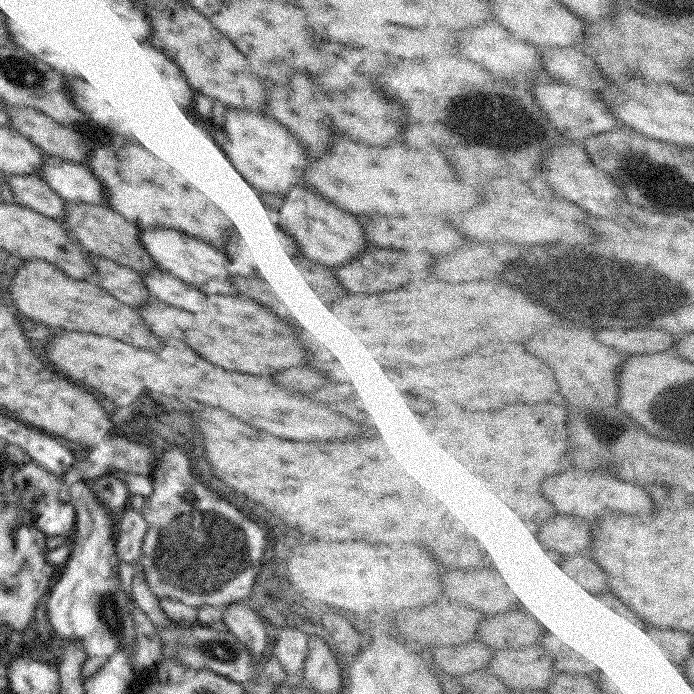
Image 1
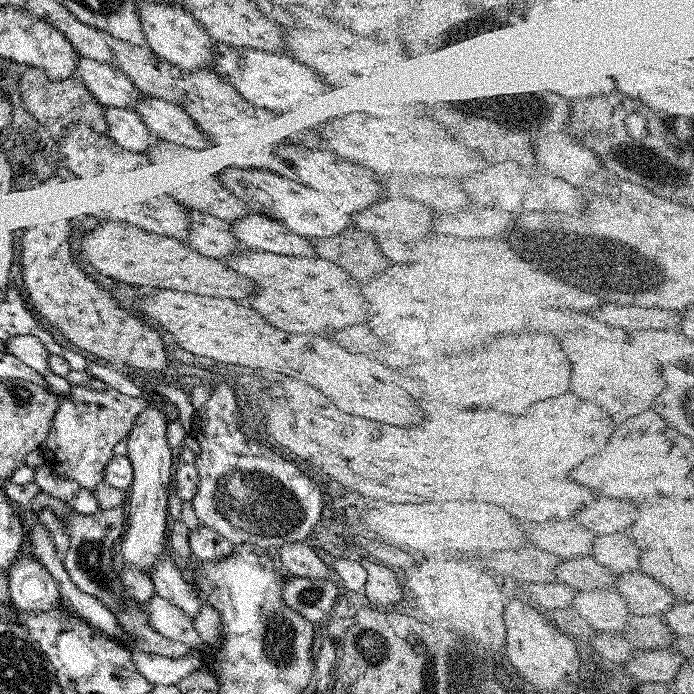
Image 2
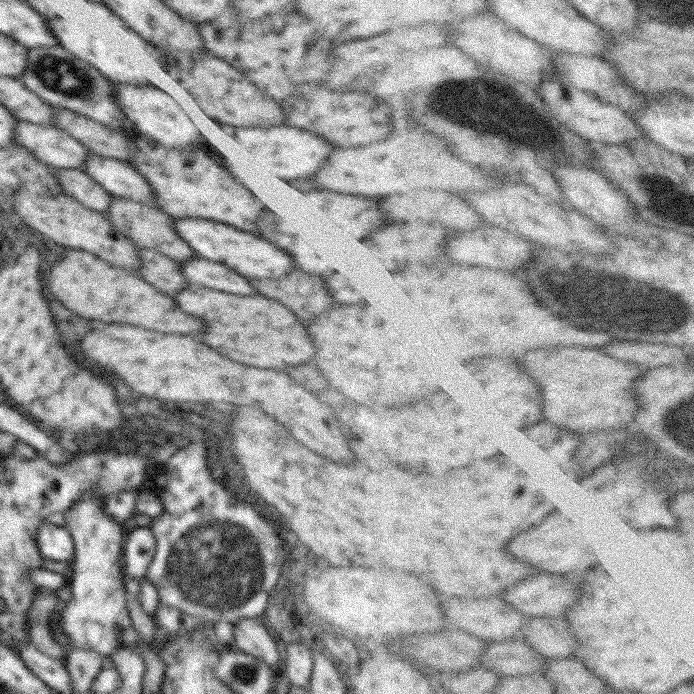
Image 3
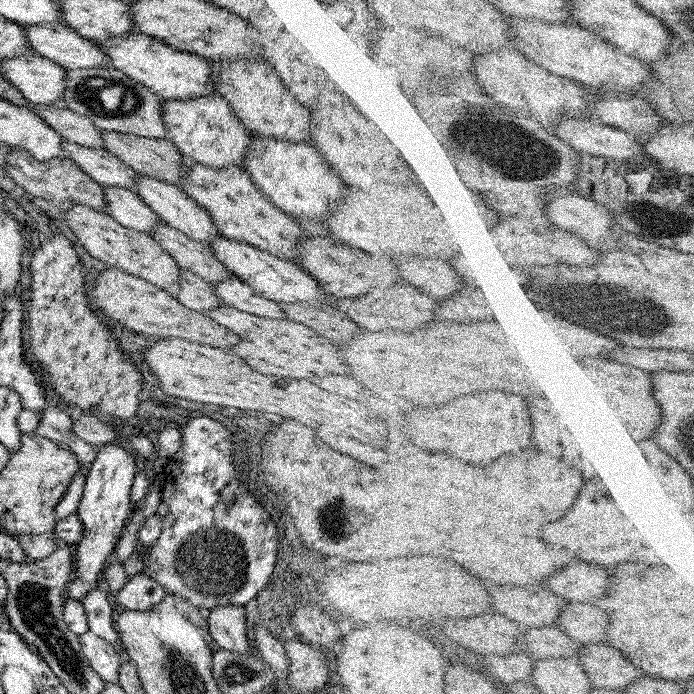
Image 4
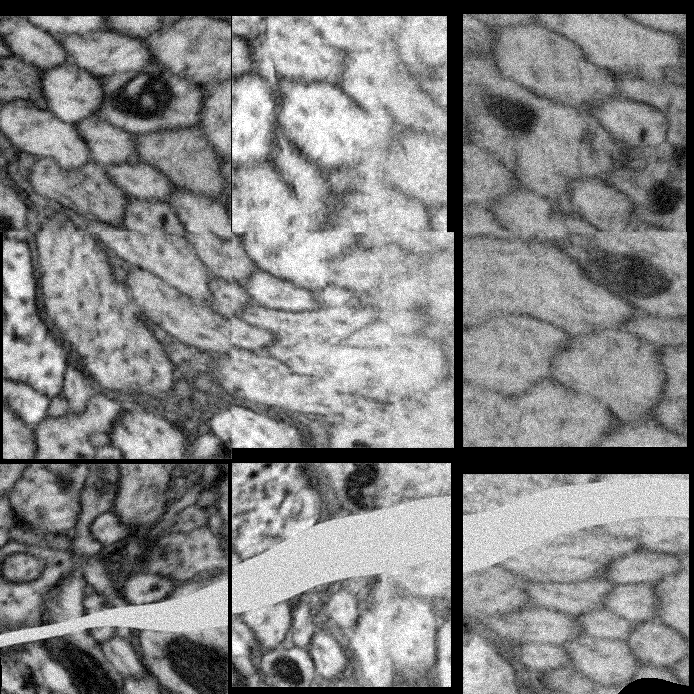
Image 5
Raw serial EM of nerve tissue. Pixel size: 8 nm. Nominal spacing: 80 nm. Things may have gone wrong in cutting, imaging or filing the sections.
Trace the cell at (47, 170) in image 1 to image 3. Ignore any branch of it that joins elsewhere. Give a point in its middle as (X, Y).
(120, 179)

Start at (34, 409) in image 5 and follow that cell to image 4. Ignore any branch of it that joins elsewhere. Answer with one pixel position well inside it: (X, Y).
(0, 410)

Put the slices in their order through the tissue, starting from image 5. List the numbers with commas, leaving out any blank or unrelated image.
5, 4, 2, 3, 1

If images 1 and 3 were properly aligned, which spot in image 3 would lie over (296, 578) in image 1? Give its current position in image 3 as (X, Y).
(301, 600)

